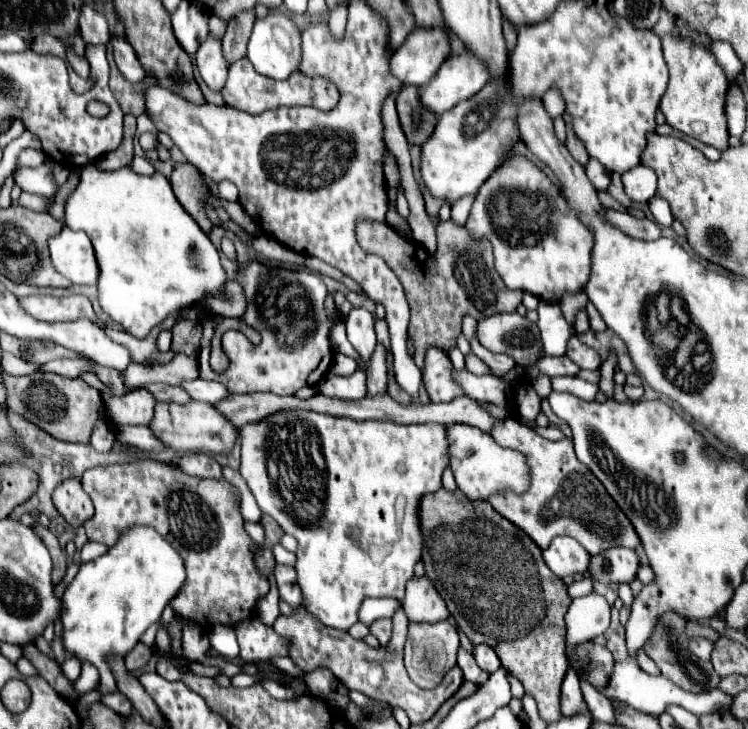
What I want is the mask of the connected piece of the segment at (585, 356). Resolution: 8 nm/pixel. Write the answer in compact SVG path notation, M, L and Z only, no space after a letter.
M574 334L574 336L570 338L570 342L568 342L566 356L568 356L574 364L578 364L582 370L598 370L600 364L602 364L600 354L598 354L594 348L582 344L582 342L576 338L576 334Z

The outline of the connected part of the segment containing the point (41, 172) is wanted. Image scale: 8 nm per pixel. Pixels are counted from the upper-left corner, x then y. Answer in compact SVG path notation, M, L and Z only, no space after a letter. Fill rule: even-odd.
M42 164L38 168L22 168L16 174L16 184L24 192L42 194L46 198L54 198L58 194L58 184L52 176L52 168L48 164Z

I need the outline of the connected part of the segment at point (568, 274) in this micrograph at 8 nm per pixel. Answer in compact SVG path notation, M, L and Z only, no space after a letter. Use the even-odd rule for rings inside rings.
M508 154L502 166L482 184L466 228L472 238L488 238L492 242L496 270L502 282L512 290L530 292L544 302L558 304L564 292L578 292L588 282L590 250L594 244L592 232L578 220L574 210L566 204L560 194L560 188L554 186L534 162L522 156Z

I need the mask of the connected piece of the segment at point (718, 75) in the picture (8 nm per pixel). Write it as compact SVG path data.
M666 34L662 36L664 60L670 70L668 88L660 100L660 110L666 122L686 136L698 138L700 142L718 148L720 152L728 148L728 128L726 128L726 90L728 80L722 66L716 62L710 48L696 44L690 38L680 38Z

